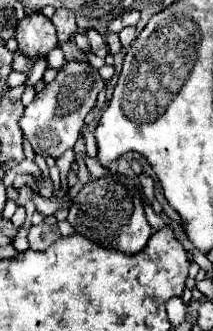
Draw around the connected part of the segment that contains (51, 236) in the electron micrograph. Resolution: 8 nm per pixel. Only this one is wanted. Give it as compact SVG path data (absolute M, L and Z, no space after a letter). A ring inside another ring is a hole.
M40 223L40 225L32 225L28 231L28 243L30 243L32 251L48 249L58 237L60 237L60 233L58 233L56 225Z

